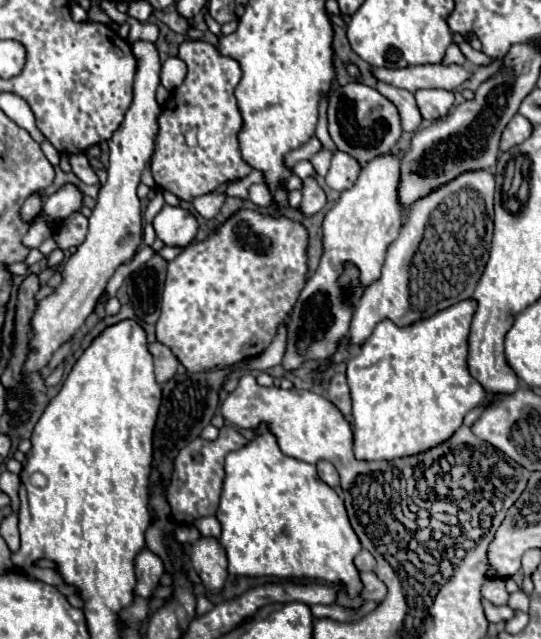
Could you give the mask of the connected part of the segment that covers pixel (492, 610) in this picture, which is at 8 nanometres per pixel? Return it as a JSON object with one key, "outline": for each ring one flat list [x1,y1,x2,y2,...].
{"outline":[[482,598,482,606,488,610,488,620,490,622,506,622,514,616,514,610,510,606,496,606,486,598]]}

